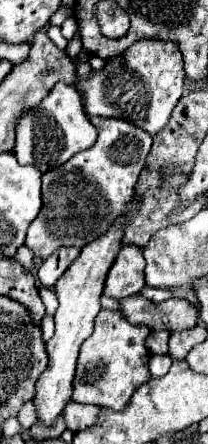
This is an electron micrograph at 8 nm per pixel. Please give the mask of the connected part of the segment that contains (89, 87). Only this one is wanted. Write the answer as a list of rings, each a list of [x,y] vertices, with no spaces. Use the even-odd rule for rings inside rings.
[[[146,38],[134,42],[118,58],[108,58],[104,68],[92,70],[88,78],[80,78],[76,88],[84,98],[84,112],[88,116],[120,118],[154,136],[166,126],[176,102],[180,100],[182,82],[184,62],[178,44]]]

